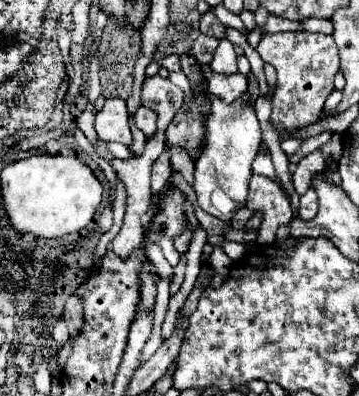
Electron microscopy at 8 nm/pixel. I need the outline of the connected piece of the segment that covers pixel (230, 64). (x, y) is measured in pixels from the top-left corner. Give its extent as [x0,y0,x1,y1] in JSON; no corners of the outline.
[209,40,237,74]

